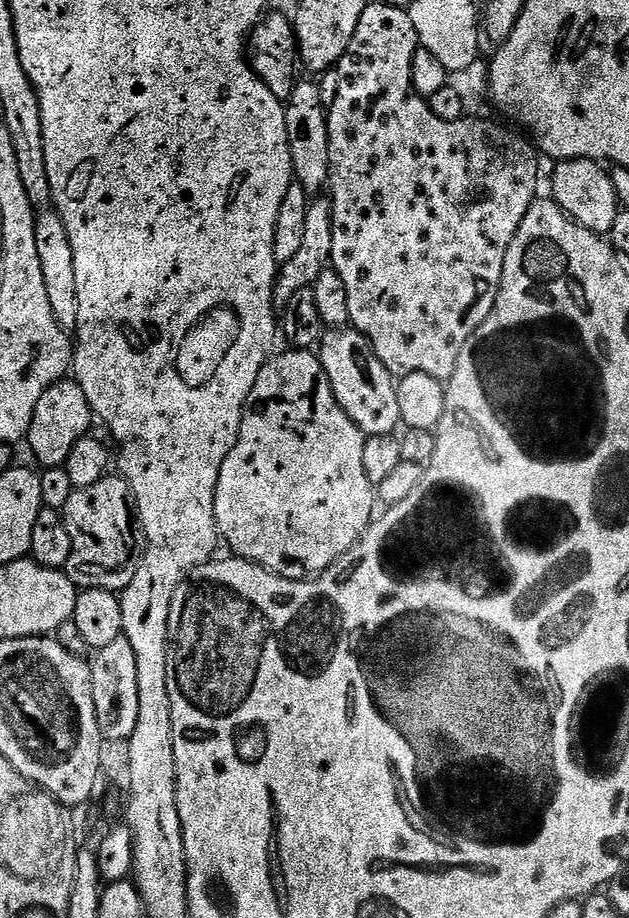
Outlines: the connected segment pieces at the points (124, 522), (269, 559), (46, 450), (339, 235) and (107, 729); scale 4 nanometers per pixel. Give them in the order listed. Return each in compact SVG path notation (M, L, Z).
M109 474L94 486L75 489L70 494L70 502L66 502L62 515L66 522L66 530L70 530L72 543L66 571L77 589L105 588L108 592L119 593L128 588L138 563L138 517L132 498L132 488L124 481L124 477Z
M312 350L287 351L281 356L279 354L273 355L258 374L258 382L254 382L254 390L248 399L248 407L244 410L240 437L230 450L226 462L222 462L222 470L216 487L216 497L214 498L214 514L216 515L216 524L220 527L223 543L225 545L228 543L236 551L233 553L239 559L249 560L250 563L258 564L276 576L284 576L288 580L306 580L319 576L334 561L352 551L360 543L364 533L373 523L372 511L378 508L378 496L370 478L366 478L366 469L362 466L362 450L366 437L361 432L360 427L346 414L346 410L342 410L319 355Z
M65 378L58 384L52 384L44 393L34 410L32 425L28 427L26 444L32 447L32 452L36 455L36 460L44 468L59 468L70 458L70 450L82 439L89 435L89 429L94 423L94 413L86 394L82 394L82 386L76 383L75 379Z
M387 2L369 3L368 9L358 18L358 30L350 38L348 52L339 62L341 82L338 94L328 108L328 133L330 134L330 174L328 188L334 218L334 250L331 267L346 282L346 298L350 298L350 324L362 333L372 344L374 354L390 370L393 377L421 372L447 382L458 366L458 354L462 346L472 341L472 335L488 320L494 310L502 282L502 266L506 262L506 250L520 229L522 218L530 210L532 201L537 199L536 187L540 184L540 160L537 149L519 131L499 128L484 120L455 120L442 122L434 110L430 110L427 99L418 95L412 85L412 55L418 47L414 22L403 8L395 8Z
M121 638L99 649L95 656L96 661L91 661L90 667L98 730L105 741L127 742L138 726L138 658L134 654L134 646Z

